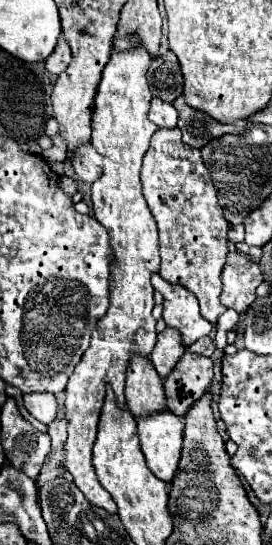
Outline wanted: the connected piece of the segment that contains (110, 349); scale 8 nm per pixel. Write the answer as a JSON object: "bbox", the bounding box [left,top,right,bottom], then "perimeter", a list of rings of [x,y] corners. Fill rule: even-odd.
{"bbox":[66,48,160,514],"perimeter":[[[132,48],[128,52],[112,52],[110,62],[106,64],[102,72],[102,80],[94,98],[94,114],[92,114],[92,146],[104,156],[102,164],[102,176],[96,180],[90,188],[92,192],[92,206],[94,206],[94,218],[110,230],[110,244],[114,248],[116,260],[114,260],[114,278],[110,288],[110,308],[102,320],[98,320],[94,328],[94,336],[90,340],[88,350],[84,352],[80,364],[76,366],[74,374],[70,376],[66,384],[66,418],[68,422],[68,440],[66,440],[66,470],[72,474],[74,484],[80,488],[80,492],[86,496],[86,500],[98,508],[104,508],[106,512],[116,514],[116,504],[112,496],[102,488],[94,474],[92,466],[92,446],[96,442],[96,426],[100,418],[100,408],[104,404],[106,386],[110,384],[116,402],[122,408],[124,406],[124,380],[126,380],[126,368],[130,364],[132,356],[146,356],[150,358],[150,352],[156,344],[156,320],[152,316],[154,308],[154,286],[152,286],[152,274],[160,270],[160,252],[158,252],[158,228],[154,224],[154,216],[148,210],[148,204],[142,196],[142,184],[140,184],[140,166],[142,158],[150,146],[152,134],[158,130],[156,124],[148,122],[148,106],[152,100],[150,86],[146,80],[146,72],[150,66],[150,54],[146,48]]]}

